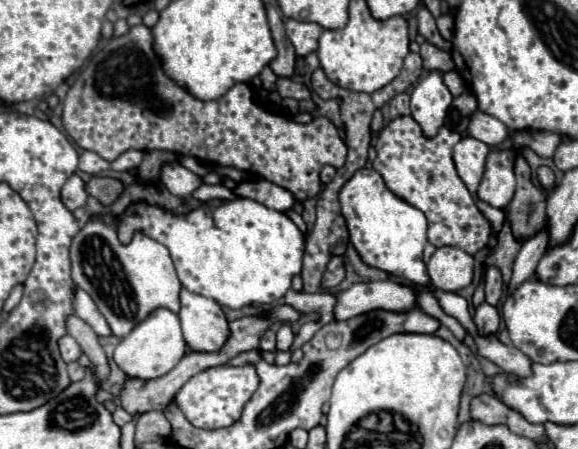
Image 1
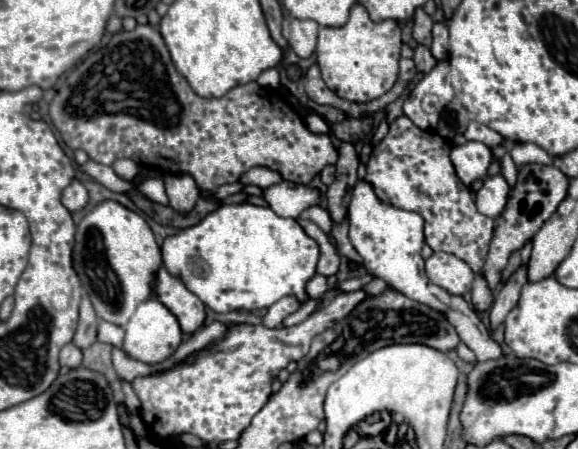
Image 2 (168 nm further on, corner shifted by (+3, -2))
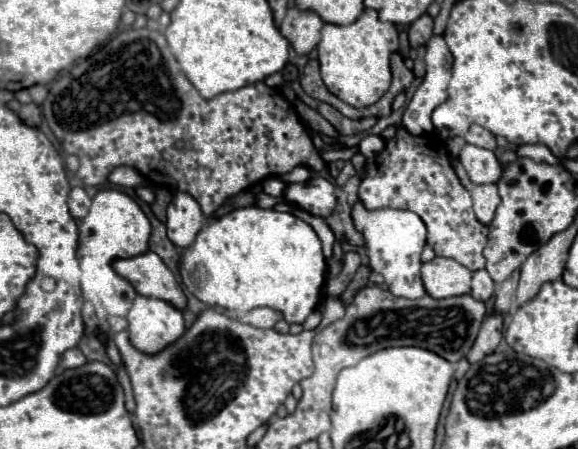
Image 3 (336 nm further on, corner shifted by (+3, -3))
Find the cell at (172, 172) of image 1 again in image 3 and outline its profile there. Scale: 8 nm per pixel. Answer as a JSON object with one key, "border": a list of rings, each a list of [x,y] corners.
{"border":[[[176,193],[168,205],[168,237],[180,249],[188,249],[202,229],[204,213],[190,193]]]}

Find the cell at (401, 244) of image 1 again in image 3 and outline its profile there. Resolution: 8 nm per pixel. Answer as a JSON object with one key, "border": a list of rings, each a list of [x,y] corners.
{"border":[[[362,201],[352,207],[352,219],[356,229],[362,233],[366,241],[366,251],[370,259],[370,269],[384,277],[390,293],[396,297],[406,299],[420,299],[426,295],[426,289],[420,279],[420,255],[426,245],[426,225],[414,211],[400,211],[400,209],[376,209],[366,211]]]}

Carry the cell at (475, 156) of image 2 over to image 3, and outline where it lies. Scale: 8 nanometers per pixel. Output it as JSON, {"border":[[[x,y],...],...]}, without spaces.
{"border":[[[465,143],[464,149],[460,151],[460,163],[464,165],[464,169],[474,185],[496,183],[502,175],[502,165],[498,163],[496,155],[488,149],[476,147],[472,143]]]}

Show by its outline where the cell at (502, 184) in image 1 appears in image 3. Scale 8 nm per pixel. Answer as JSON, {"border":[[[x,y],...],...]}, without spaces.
{"border":[[[494,183],[476,185],[472,189],[472,199],[474,199],[474,213],[478,221],[488,225],[490,219],[494,219],[494,211],[498,209],[498,203],[500,203],[498,187]]]}

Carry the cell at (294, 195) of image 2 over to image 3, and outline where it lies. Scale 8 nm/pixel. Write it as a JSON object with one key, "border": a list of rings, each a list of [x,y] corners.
{"border":[[[310,177],[304,183],[288,183],[284,189],[284,199],[312,215],[328,217],[336,205],[334,185],[324,177]]]}

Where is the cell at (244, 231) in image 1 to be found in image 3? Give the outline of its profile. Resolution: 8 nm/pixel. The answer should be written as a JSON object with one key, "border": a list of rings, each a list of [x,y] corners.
{"border":[[[242,207],[242,209],[234,209],[230,213],[226,213],[224,217],[220,219],[212,219],[208,221],[208,225],[198,233],[198,239],[194,241],[194,247],[190,247],[190,251],[184,251],[182,253],[182,261],[178,263],[178,269],[180,269],[180,277],[182,277],[182,283],[184,287],[196,295],[202,303],[206,305],[206,309],[214,309],[216,313],[222,313],[228,317],[228,309],[234,309],[234,311],[252,311],[252,309],[258,309],[258,307],[272,307],[272,309],[278,309],[284,313],[284,319],[288,323],[304,323],[306,317],[316,309],[318,301],[320,301],[320,289],[324,285],[324,277],[326,277],[326,259],[322,255],[322,245],[320,245],[320,239],[318,235],[314,233],[314,229],[304,223],[302,219],[294,217],[292,213],[280,213],[280,211],[274,211],[274,209],[260,209],[260,207]]]}

